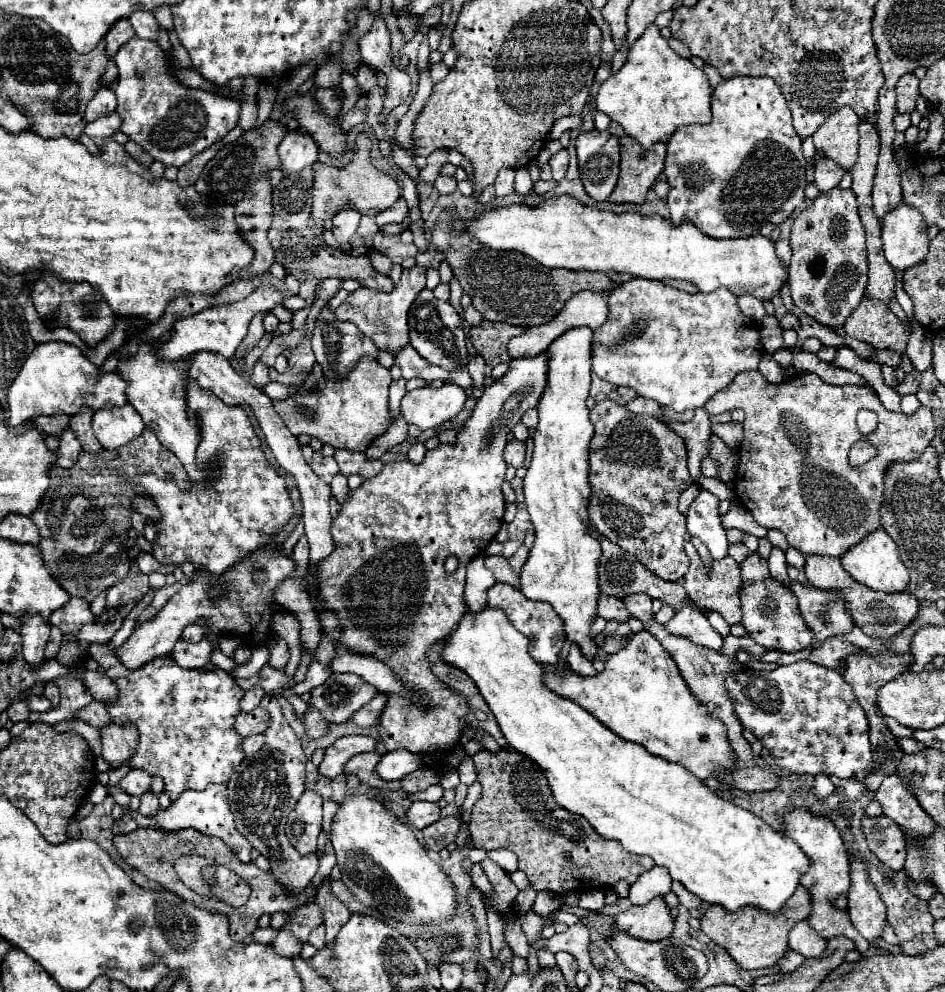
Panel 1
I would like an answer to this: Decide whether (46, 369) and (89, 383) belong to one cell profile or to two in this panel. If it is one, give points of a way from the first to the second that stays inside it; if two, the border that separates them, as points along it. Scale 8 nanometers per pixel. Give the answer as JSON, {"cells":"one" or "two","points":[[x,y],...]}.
{"cells":"one","points":[[51,374],[84,385]]}

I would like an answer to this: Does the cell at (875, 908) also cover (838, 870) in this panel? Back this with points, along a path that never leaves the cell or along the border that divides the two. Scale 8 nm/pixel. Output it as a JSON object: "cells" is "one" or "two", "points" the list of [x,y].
{"cells":"two","points":[[848,852],[849,861],[851,862],[851,888],[849,889],[848,898]]}

